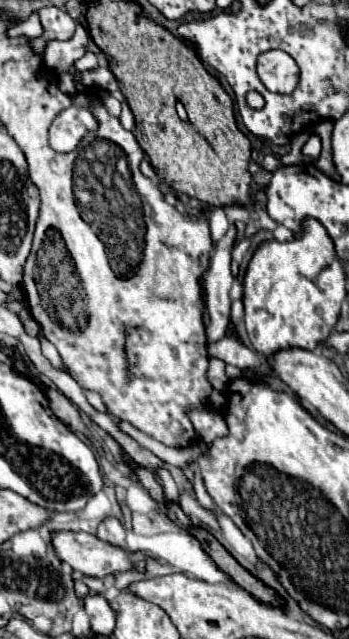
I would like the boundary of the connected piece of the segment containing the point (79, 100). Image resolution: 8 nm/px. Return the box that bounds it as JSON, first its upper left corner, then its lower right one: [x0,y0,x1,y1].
[50,91,98,151]

